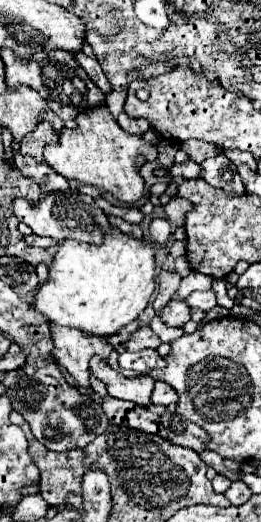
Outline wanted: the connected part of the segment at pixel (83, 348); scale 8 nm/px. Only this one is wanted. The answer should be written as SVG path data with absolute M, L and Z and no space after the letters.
M50 324L52 340L54 340L54 350L52 356L58 360L60 366L64 366L74 380L82 388L90 388L90 370L88 362L92 356L100 356L102 360L108 360L112 346L106 338L98 338L94 334L74 330L68 326L56 326Z

